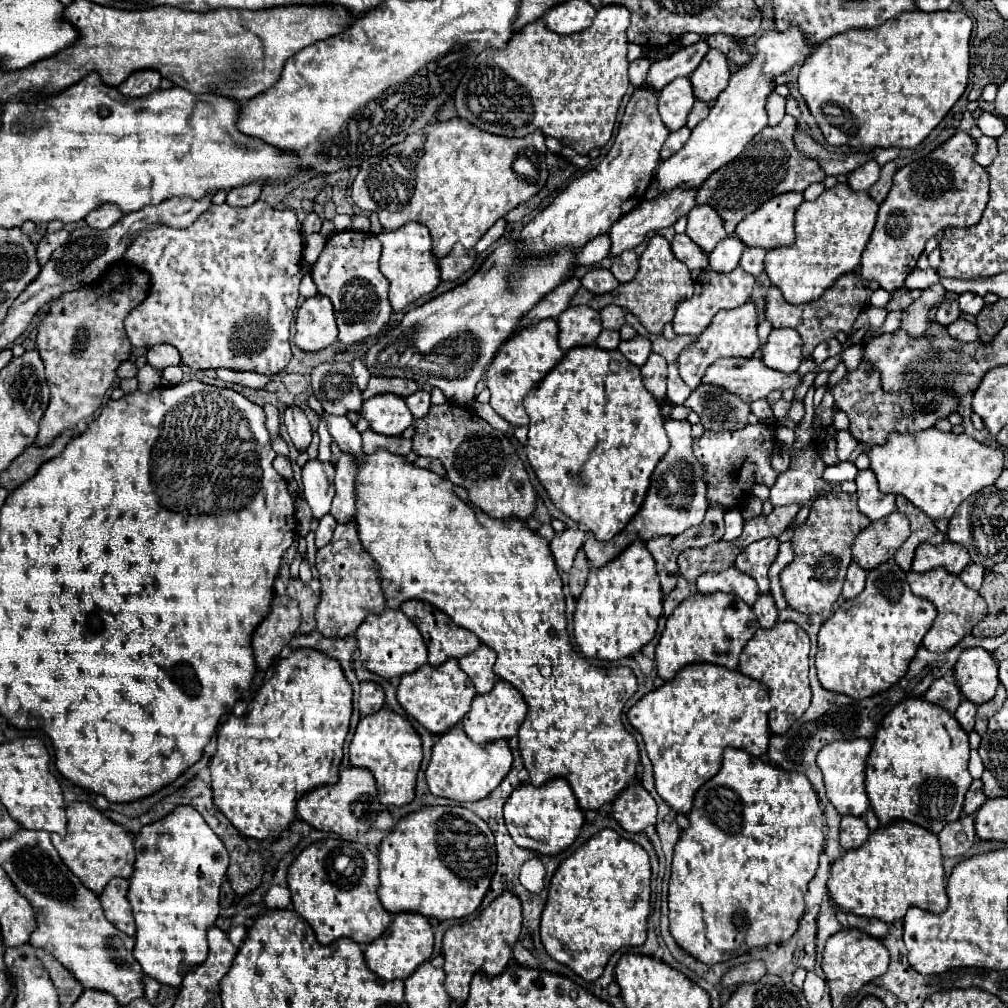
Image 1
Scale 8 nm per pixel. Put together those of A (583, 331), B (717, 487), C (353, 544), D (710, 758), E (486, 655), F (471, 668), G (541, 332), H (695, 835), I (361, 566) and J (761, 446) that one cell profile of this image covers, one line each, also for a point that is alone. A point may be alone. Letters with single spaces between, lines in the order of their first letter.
A
B J
C I
D
E F
G
H

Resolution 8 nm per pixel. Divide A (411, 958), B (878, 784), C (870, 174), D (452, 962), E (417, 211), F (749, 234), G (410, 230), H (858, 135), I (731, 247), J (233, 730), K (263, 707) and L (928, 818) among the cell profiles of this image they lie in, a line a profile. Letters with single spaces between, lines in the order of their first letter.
A
B L
C
D
E
F
G
H
I
J K

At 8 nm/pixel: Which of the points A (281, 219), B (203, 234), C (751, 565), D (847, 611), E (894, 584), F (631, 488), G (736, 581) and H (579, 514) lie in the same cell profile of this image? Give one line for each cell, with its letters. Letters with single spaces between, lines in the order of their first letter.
A B
C
D E
F H
G

